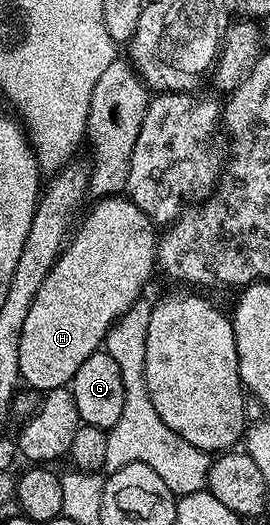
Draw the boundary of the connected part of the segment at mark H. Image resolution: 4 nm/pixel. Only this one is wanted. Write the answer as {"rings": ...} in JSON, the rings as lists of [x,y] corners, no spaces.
{"rings":[[[124,195],[102,197],[95,204],[88,214],[83,214],[85,217],[80,230],[71,234],[50,275],[42,279],[42,287],[38,287],[34,303],[30,303],[26,323],[22,323],[22,343],[18,343],[18,367],[21,382],[29,390],[65,388],[78,367],[82,367],[82,363],[86,363],[86,359],[90,359],[90,355],[97,353],[103,346],[104,337],[110,327],[141,300],[140,292],[147,287],[152,272],[157,272],[158,229],[153,221]]]}

